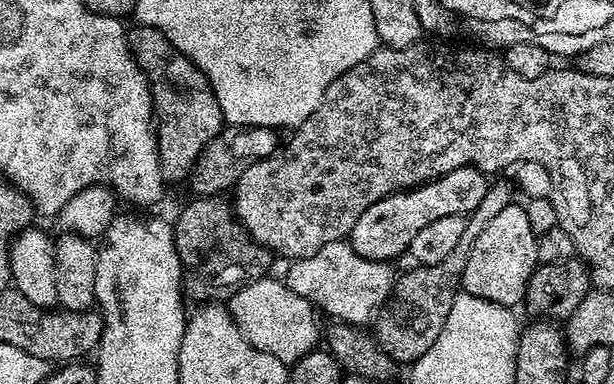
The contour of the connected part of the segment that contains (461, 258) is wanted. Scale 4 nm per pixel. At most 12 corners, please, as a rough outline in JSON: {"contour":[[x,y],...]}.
{"contour":[[493,182],[450,257],[397,278],[374,320],[397,364],[438,341],[472,243],[513,202]]}

